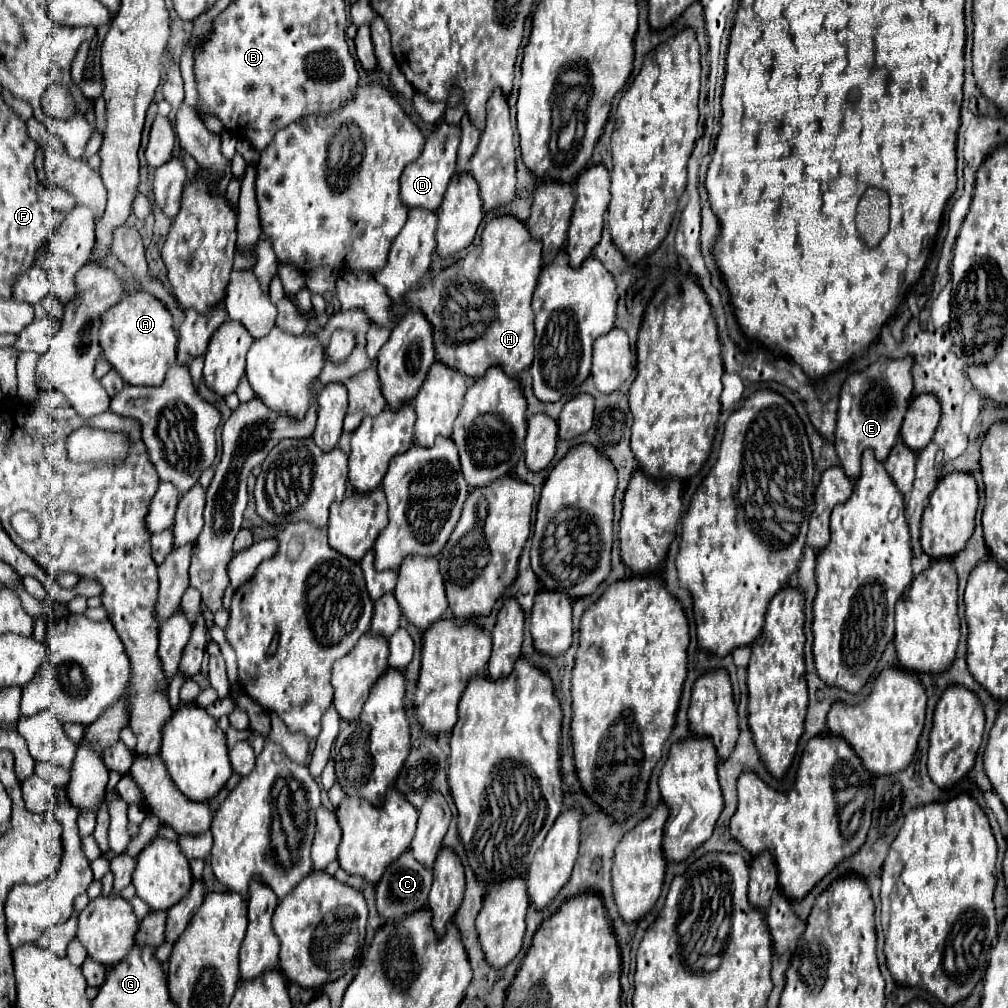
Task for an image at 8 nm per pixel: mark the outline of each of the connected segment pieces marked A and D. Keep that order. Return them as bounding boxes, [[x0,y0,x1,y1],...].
[[99,291,177,387],[401,123,459,211]]

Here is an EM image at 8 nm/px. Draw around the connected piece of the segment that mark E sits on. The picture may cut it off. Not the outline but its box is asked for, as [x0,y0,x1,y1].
[835,357,913,479]

